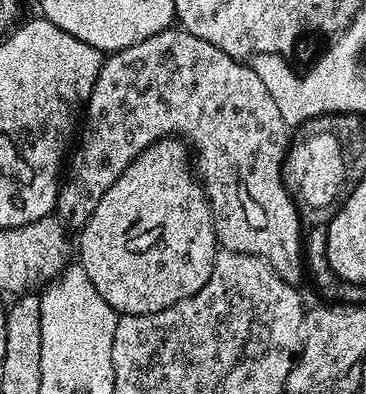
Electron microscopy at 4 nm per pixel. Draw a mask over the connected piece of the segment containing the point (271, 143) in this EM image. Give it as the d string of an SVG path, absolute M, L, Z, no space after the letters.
M179 27L163 29L161 33L150 35L125 49L109 52L104 57L104 66L98 71L98 79L94 83L92 94L88 96L88 100L83 106L82 128L79 130L78 140L71 150L70 160L67 162L66 172L60 183L60 190L56 193L55 216L59 217L62 224L69 230L83 229L84 224L90 219L90 215L94 215L94 207L98 207L98 199L102 199L102 195L106 195L106 191L110 191L114 179L118 179L118 175L122 175L122 171L127 165L138 155L142 155L142 151L146 151L146 147L150 147L155 141L160 140L162 135L179 135L190 146L190 153L194 158L194 172L200 184L204 186L204 193L208 197L208 206L212 208L212 222L216 232L217 246L230 253L249 253L252 257L260 257L286 284L299 286L300 280L304 277L304 271L306 271L305 242L302 240L300 213L296 210L296 202L292 199L282 168L284 158L288 156L290 127L282 119L282 111L278 111L278 103L274 103L270 91L262 84L262 79L258 79L251 64L226 55L226 51L214 47L214 43L206 43L206 39L198 39L198 35L190 35Z

